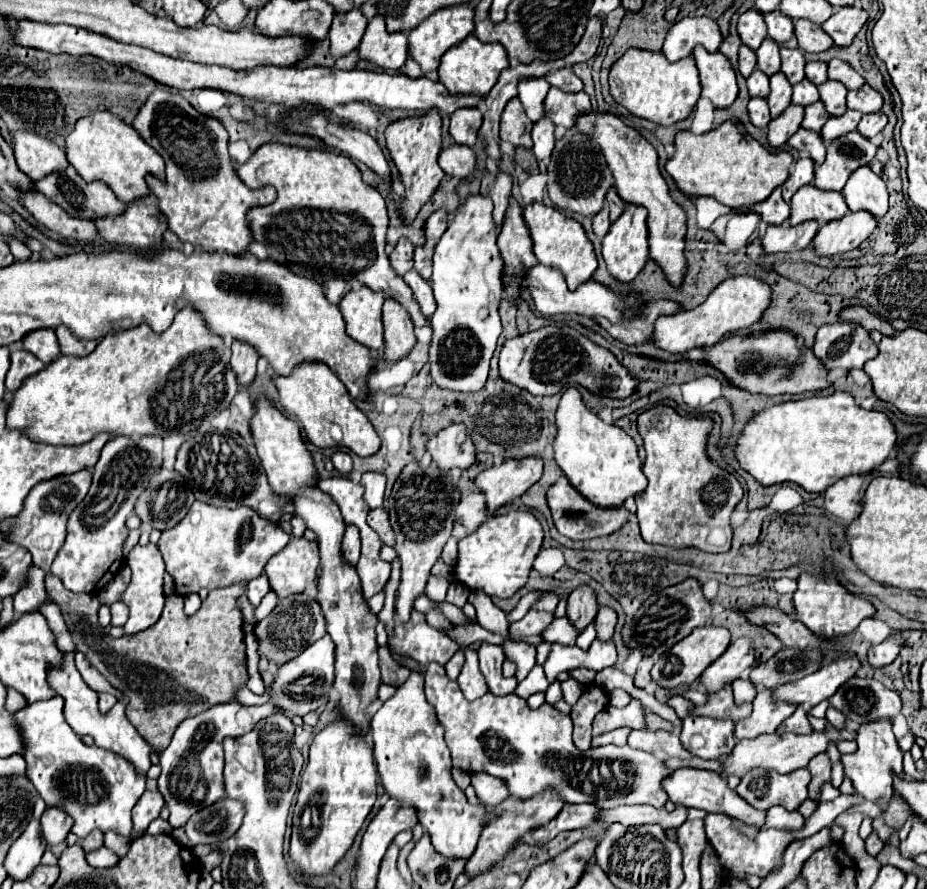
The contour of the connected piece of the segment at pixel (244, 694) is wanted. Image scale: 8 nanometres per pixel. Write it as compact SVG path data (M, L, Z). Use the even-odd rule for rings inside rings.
M243 687L237 691L236 701L243 706L262 705L270 701L270 696L267 693L257 695L252 693L247 687Z

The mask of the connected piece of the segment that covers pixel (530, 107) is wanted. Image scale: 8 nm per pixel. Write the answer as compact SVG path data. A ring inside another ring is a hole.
M525 78L519 86L519 100L531 122L543 118L543 100L547 96L549 84L545 78Z

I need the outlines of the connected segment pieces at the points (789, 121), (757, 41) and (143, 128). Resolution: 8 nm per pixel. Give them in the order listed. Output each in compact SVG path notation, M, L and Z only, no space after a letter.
M789 106L785 110L785 114L779 114L777 118L773 118L767 126L769 130L769 144L779 148L781 144L785 144L801 126L803 120L803 106Z
M747 10L745 14L739 16L737 32L741 36L741 42L753 50L757 50L761 46L763 38L767 36L765 22L761 22L761 18L763 18L763 14L757 14L757 10Z
M155 88L133 118L133 128L167 162L165 180L147 174L147 186L157 198L159 210L165 214L169 230L175 232L181 242L191 242L201 250L245 252L253 240L245 220L247 208L271 204L277 194L273 186L251 190L239 180L227 152L229 136L223 124L217 118L197 112L181 94L169 88Z

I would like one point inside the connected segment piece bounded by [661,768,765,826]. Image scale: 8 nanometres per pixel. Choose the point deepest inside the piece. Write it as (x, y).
(704, 789)

